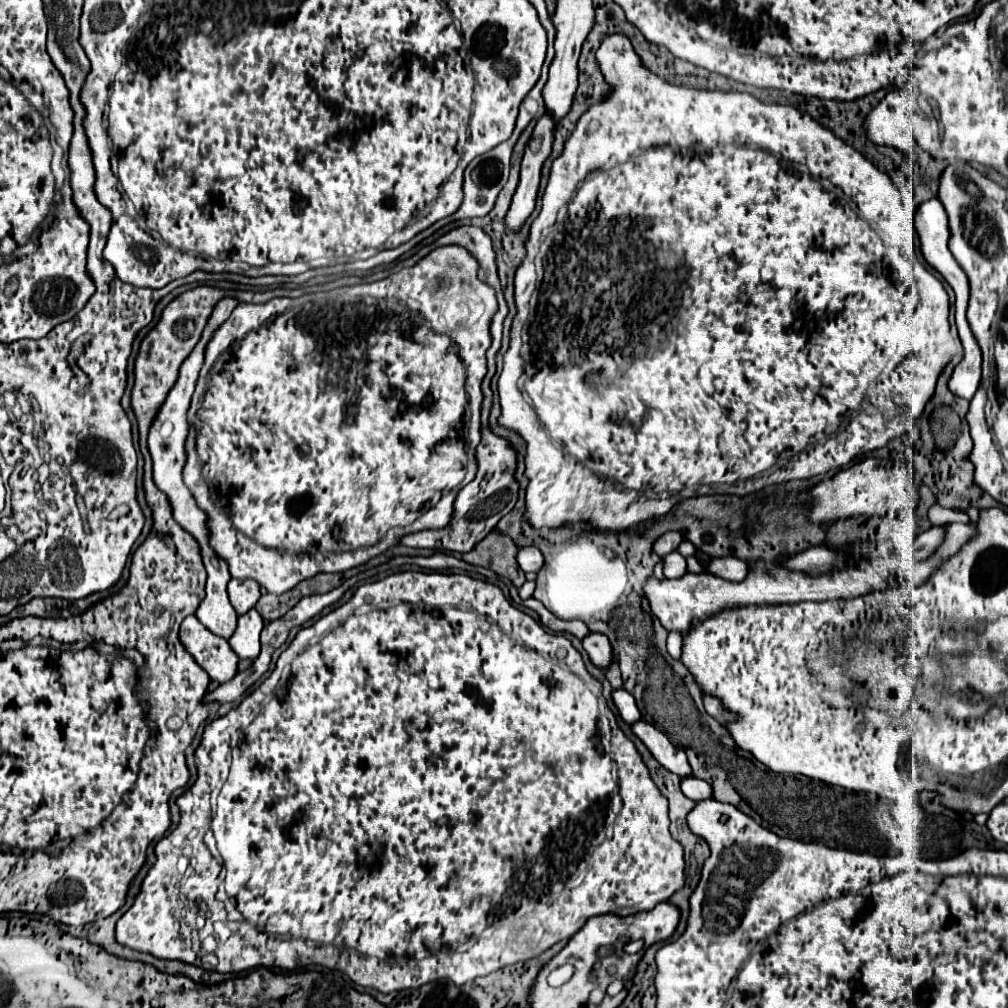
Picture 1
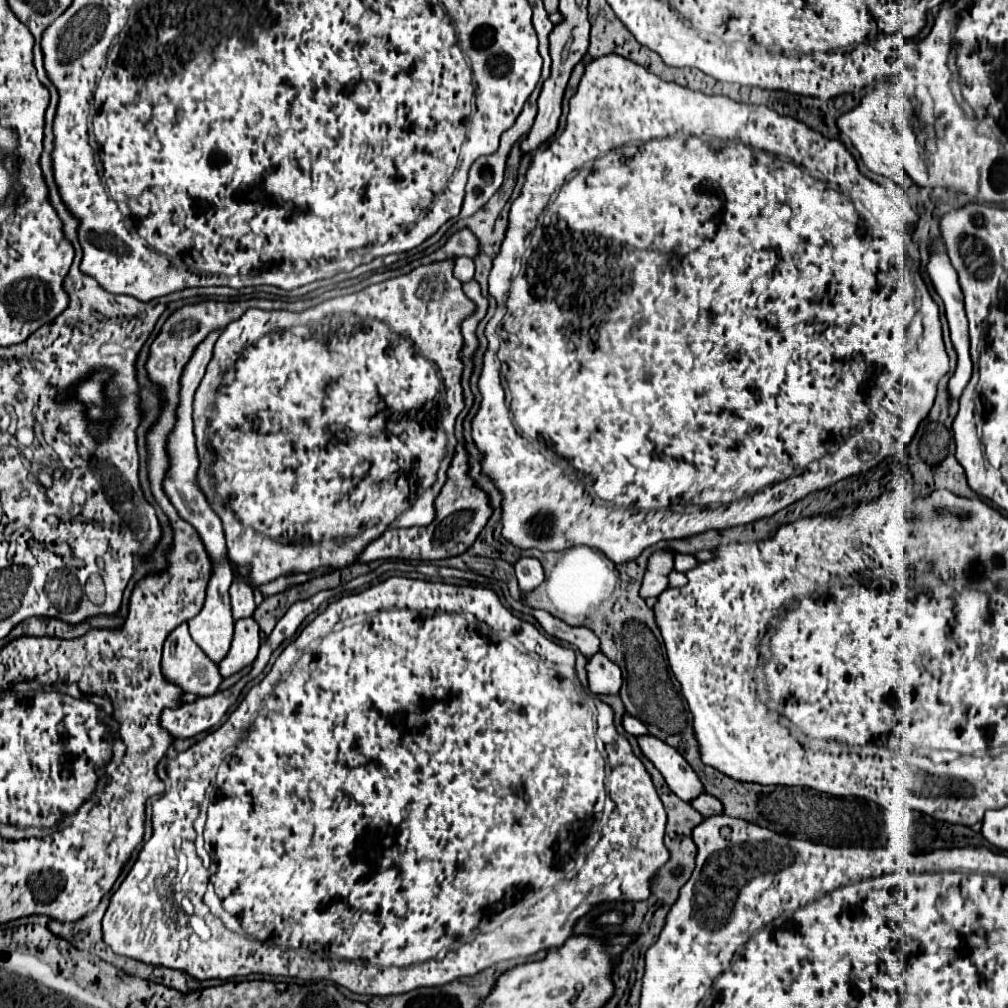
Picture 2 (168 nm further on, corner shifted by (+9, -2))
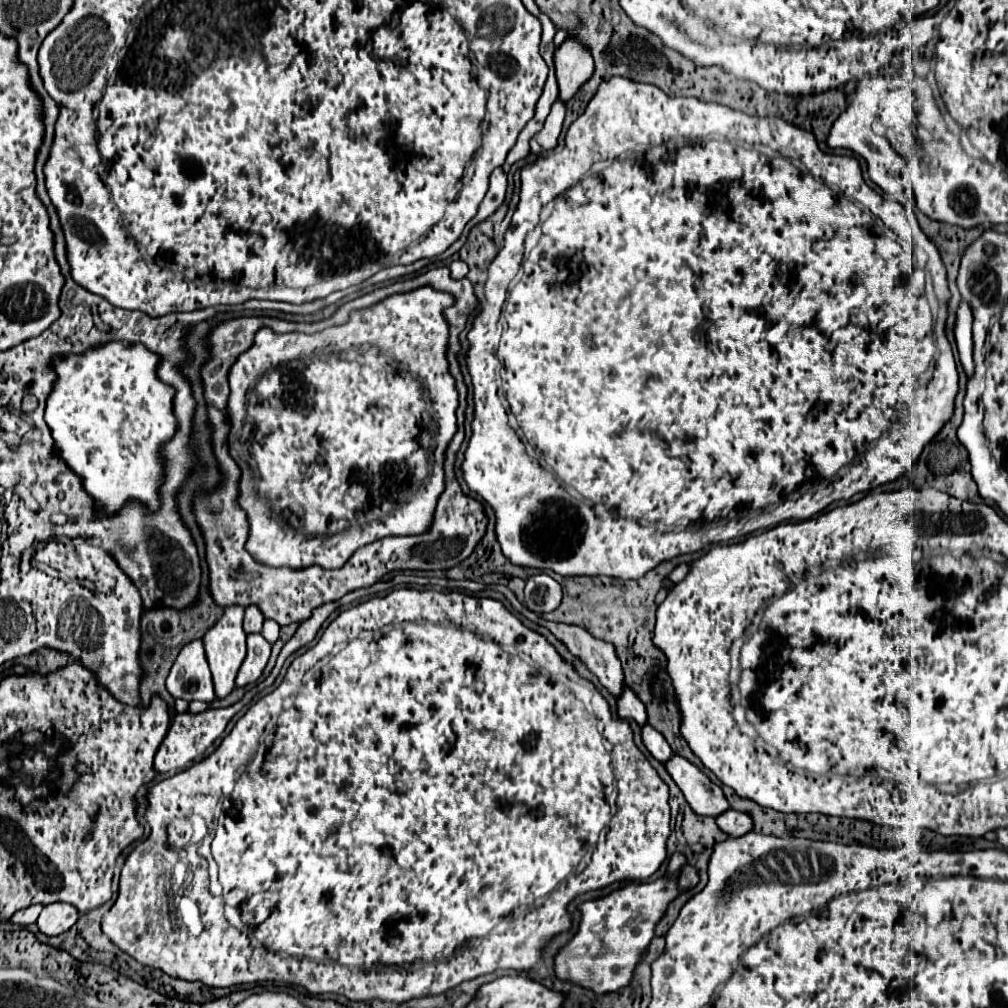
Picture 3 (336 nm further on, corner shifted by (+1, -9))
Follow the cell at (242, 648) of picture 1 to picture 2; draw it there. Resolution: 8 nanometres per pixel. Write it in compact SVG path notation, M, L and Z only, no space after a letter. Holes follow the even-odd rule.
M244 618L244 620L236 620L234 624L234 638L232 638L232 646L226 654L226 658L218 664L220 674L224 678L232 676L234 672L242 670L244 666L250 666L258 654L258 646L260 646L260 628L252 618Z

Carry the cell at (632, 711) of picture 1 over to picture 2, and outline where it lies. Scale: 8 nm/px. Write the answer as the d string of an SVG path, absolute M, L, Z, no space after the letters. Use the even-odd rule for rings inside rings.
M622 714L622 726L624 726L624 730L626 730L628 734L632 734L632 736L642 736L642 734L648 732L646 726L644 726L638 718L634 718L634 716L630 716L630 714Z

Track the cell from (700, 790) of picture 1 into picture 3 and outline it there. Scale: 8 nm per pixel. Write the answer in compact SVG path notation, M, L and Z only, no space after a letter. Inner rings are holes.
M726 811L722 815L718 815L716 819L718 827L728 833L730 837L742 837L746 833L750 833L754 829L754 823L752 823L752 817L748 813L742 813L742 811Z

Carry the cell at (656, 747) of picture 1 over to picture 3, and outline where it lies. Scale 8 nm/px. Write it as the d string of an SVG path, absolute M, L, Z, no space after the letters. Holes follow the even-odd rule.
M674 755L666 763L668 773L684 793L686 801L698 815L710 815L718 817L720 813L730 809L728 799L724 797L722 789L714 785L696 765L692 765L688 759Z

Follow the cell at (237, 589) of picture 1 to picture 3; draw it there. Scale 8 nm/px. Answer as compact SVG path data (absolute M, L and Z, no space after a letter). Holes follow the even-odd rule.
M250 605L244 613L244 631L246 633L260 633L264 623L264 615L258 611L256 605Z

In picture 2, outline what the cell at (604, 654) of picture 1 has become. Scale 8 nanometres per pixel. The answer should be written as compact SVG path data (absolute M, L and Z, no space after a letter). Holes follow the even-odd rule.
M602 652L594 654L594 658L588 658L586 672L588 672L590 690L594 694L618 694L622 686L622 672Z

